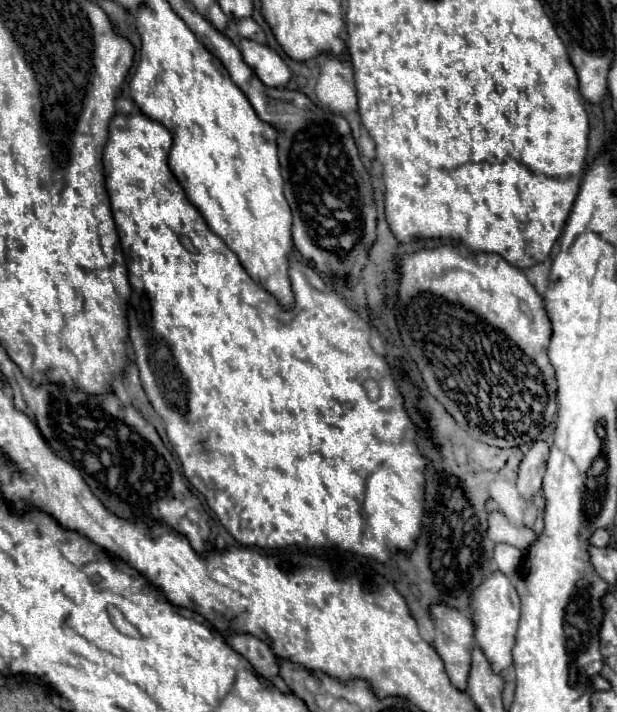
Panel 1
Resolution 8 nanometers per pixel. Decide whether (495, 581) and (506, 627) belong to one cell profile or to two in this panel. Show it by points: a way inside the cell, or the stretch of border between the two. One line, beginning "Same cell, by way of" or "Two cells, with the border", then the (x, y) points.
Same cell, by way of (503, 585)

